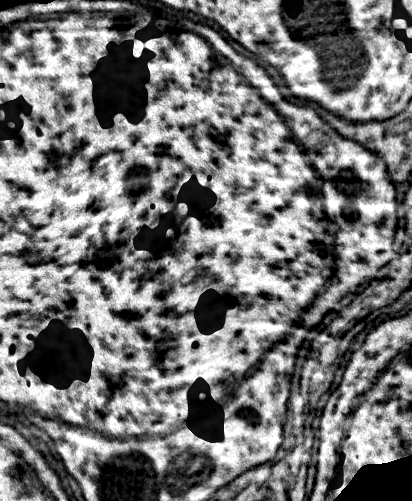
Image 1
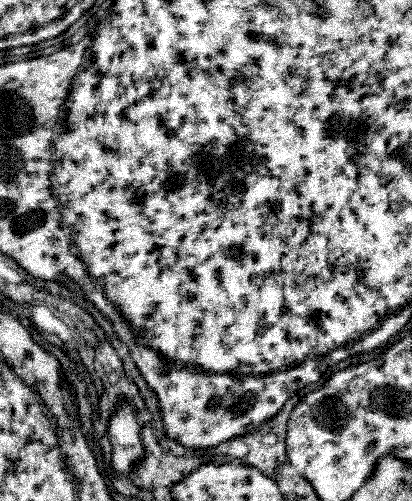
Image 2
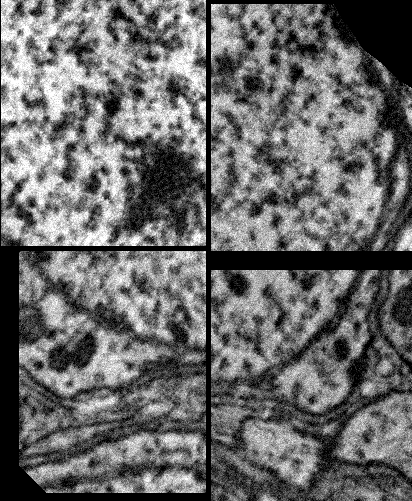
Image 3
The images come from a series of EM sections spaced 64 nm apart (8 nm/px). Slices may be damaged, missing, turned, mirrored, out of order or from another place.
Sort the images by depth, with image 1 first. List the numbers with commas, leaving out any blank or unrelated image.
1, 2, 3

